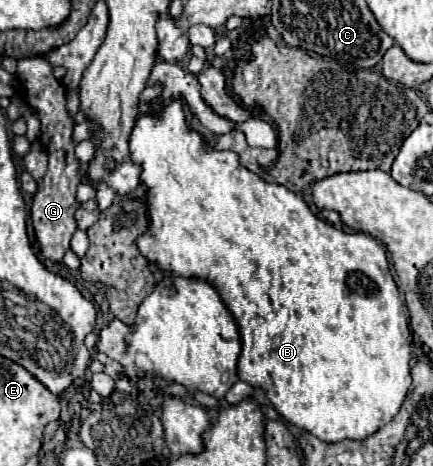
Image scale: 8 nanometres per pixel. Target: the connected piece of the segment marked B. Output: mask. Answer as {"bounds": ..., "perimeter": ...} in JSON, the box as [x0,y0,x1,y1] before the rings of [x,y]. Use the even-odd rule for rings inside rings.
{"bounds":[129,99,411,443],"perimeter":[[[179,99],[167,103],[159,111],[159,115],[143,115],[131,133],[129,149],[135,163],[143,165],[141,181],[149,187],[147,193],[147,205],[151,213],[151,225],[143,237],[139,237],[137,247],[139,251],[153,263],[157,263],[161,269],[173,271],[181,277],[199,277],[209,281],[215,291],[221,295],[225,307],[235,317],[235,323],[239,327],[241,335],[241,355],[237,363],[239,379],[247,381],[253,387],[259,387],[267,393],[269,401],[277,409],[277,413],[289,421],[291,425],[319,437],[325,443],[339,443],[343,439],[363,441],[375,431],[379,431],[383,425],[387,425],[399,411],[399,407],[405,401],[405,395],[411,385],[409,375],[409,361],[411,361],[411,329],[405,315],[405,305],[401,301],[399,289],[393,281],[393,275],[389,273],[389,261],[385,257],[383,245],[365,233],[345,233],[335,229],[323,219],[317,219],[307,203],[297,197],[293,191],[289,191],[283,185],[267,185],[263,179],[259,179],[255,173],[247,171],[239,165],[239,157],[231,151],[213,151],[207,149],[203,143],[203,137],[199,133],[193,133],[189,125],[185,123],[183,105]]]}

